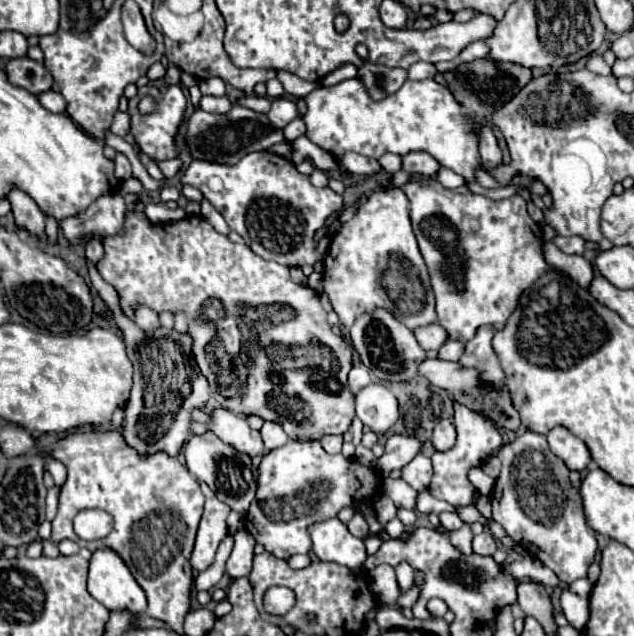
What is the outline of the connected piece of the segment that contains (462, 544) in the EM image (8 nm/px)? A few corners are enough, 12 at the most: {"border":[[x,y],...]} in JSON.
{"border":[[466,523],[458,531],[446,531],[452,545],[462,553],[472,553],[472,531]]}

